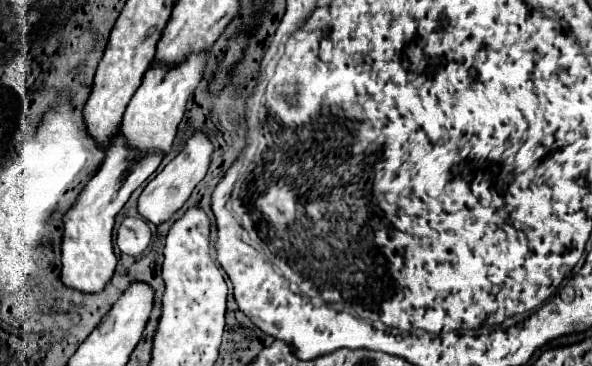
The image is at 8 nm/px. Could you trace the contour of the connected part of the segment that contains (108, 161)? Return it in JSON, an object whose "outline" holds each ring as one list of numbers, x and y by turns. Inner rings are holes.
{"outline":[[120,129,116,135,112,135,112,141,106,149,106,159,104,159,100,171,94,175,94,179,80,193,74,207,64,217,62,273,60,273,64,285,86,291,86,293,96,293,96,291,102,291,106,287,106,283,110,281,110,277,114,275,114,269,116,269,116,257,112,251,112,229,114,229,116,215,124,207,124,203,130,199,130,195,158,169,162,159,164,159,162,151,152,151,152,155,144,155,144,159,132,159,132,147,128,147,128,139,124,139,124,135,120,135]]}

